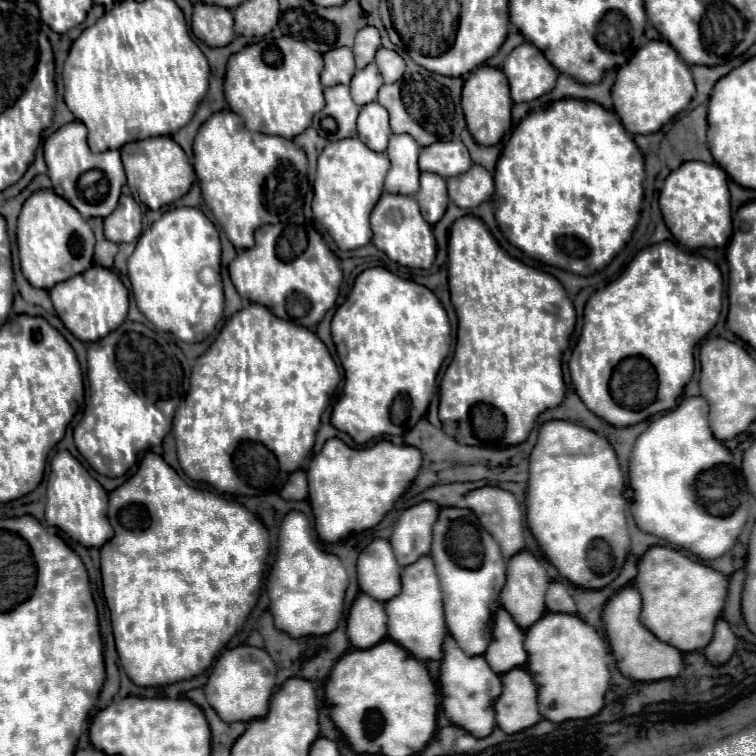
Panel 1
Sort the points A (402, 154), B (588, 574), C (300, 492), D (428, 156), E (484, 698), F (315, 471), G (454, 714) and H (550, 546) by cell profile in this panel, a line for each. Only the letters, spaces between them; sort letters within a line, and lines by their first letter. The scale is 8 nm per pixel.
A
B H
C
D
E G
F

